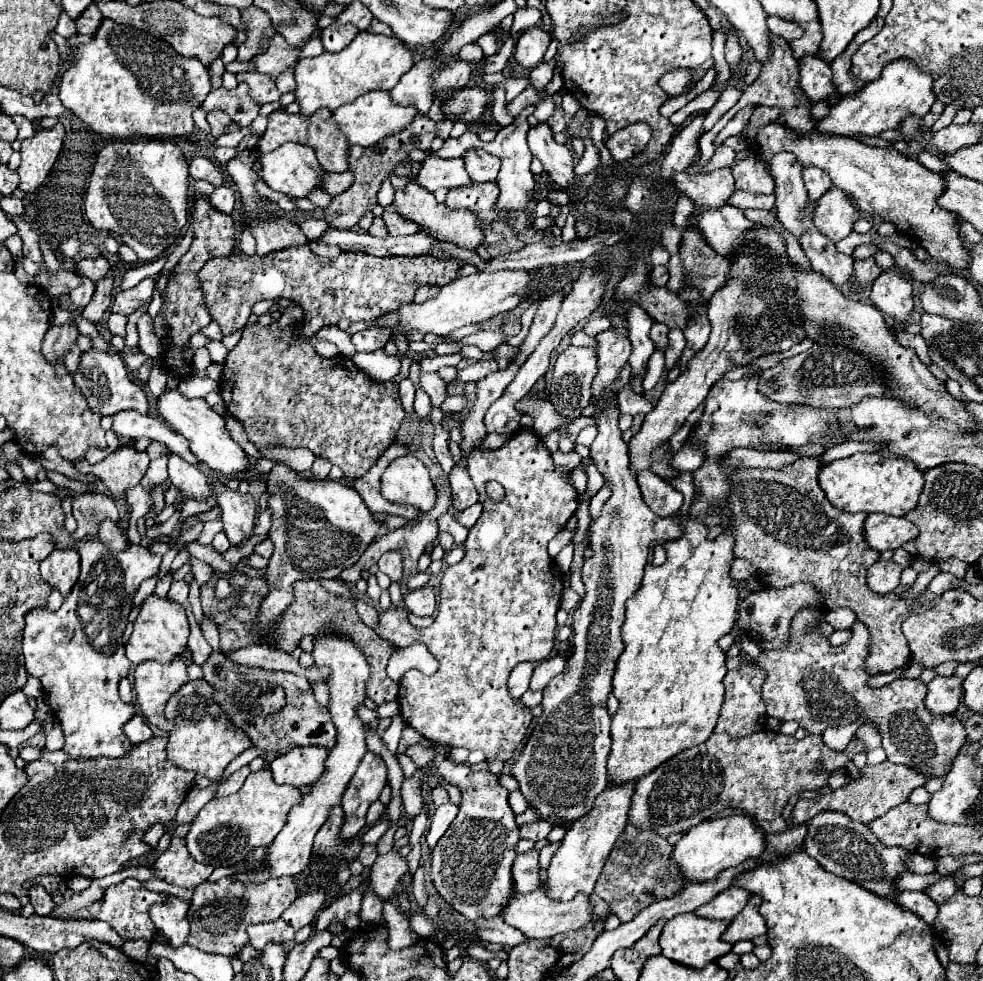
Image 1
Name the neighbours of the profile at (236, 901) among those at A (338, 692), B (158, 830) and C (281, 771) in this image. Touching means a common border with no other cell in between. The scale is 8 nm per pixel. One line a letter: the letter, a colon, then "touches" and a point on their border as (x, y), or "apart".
A: touches (283, 877)
B: apart
C: apart

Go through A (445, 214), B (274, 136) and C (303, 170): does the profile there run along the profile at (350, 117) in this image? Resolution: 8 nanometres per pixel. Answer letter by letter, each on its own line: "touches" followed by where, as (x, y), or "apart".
A: apart
B: touches (340, 129)
C: apart

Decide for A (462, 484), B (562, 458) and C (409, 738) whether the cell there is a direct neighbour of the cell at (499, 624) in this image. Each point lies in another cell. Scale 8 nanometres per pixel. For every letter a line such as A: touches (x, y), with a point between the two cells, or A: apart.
A: touches (472, 480)
B: touches (558, 466)
C: touches (414, 729)

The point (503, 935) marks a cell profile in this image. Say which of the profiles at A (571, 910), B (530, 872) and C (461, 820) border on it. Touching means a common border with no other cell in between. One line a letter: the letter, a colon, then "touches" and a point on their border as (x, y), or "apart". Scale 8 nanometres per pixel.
A: touches (514, 927)
B: apart
C: touches (486, 917)

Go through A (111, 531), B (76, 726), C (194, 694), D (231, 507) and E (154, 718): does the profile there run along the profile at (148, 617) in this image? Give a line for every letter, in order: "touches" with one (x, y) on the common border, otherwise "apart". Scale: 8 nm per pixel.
A: apart
B: touches (126, 657)
C: apart
D: apart
E: touches (158, 661)

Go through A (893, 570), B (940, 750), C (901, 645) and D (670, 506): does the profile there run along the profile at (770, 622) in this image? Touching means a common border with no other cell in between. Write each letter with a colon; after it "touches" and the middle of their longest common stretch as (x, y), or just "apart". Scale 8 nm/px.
A: apart
B: touches (790, 627)
C: touches (801, 582)
D: apart

